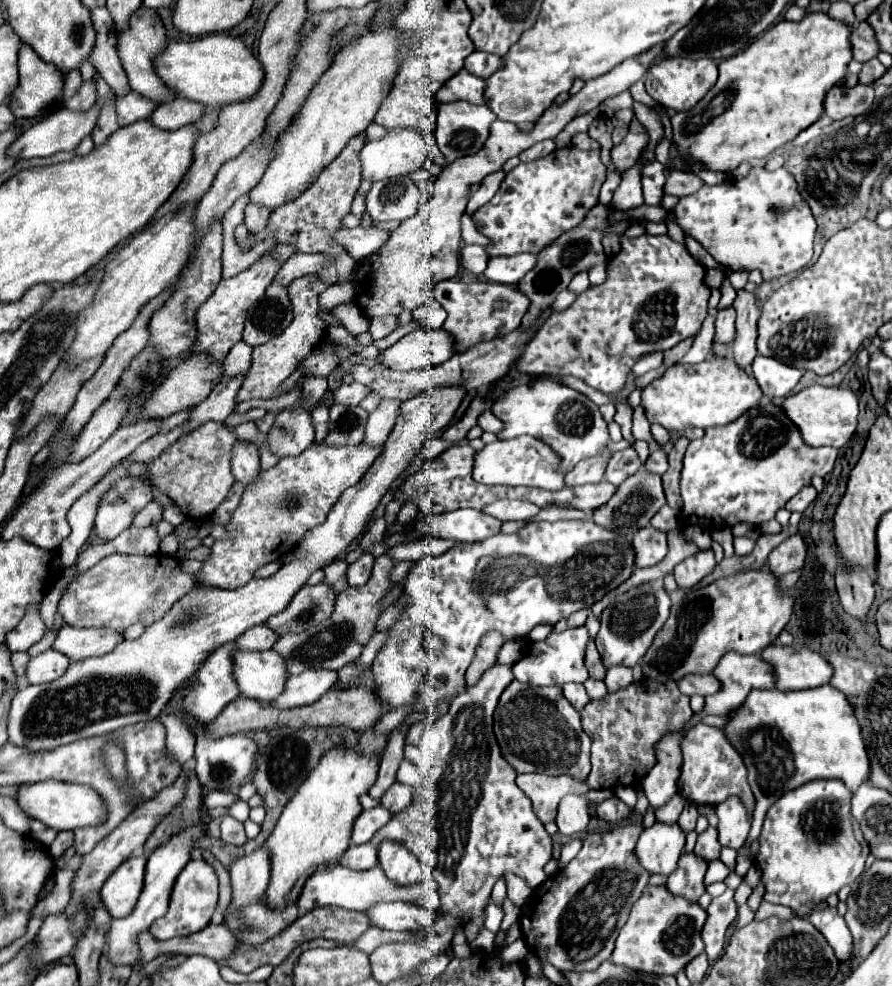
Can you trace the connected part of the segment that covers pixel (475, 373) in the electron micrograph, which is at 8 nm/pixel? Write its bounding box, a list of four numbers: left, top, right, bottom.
[352,329,532,401]

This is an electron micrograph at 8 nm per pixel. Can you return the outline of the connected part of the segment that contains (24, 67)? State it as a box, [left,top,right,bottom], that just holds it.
[8,45,64,119]

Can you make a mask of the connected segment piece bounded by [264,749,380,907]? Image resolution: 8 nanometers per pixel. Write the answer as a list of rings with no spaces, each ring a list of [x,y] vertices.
[[[330,749],[324,753],[320,763],[284,807],[272,835],[264,843],[264,847],[272,851],[272,879],[264,893],[268,907],[296,903],[308,875],[312,875],[320,863],[328,867],[328,863],[340,861],[340,855],[348,849],[354,819],[362,811],[358,799],[374,785],[378,763],[378,759],[366,759],[350,749]]]

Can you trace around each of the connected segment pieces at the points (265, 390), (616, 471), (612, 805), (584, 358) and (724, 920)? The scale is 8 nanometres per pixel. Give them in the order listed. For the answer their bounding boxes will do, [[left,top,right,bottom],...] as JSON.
[[236,275,326,403],[606,447,642,485],[596,797,630,823],[518,235,710,395],[702,889,736,961]]

